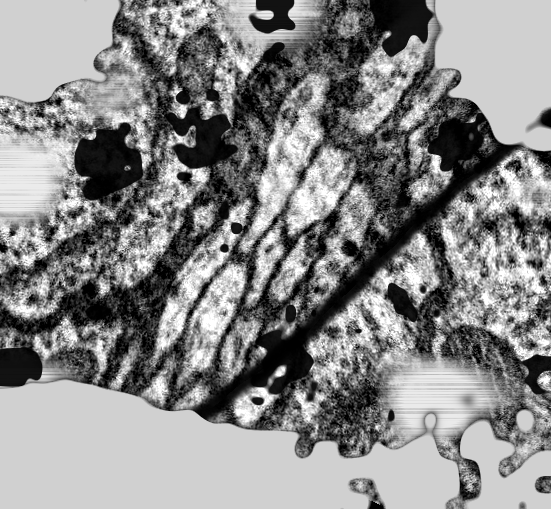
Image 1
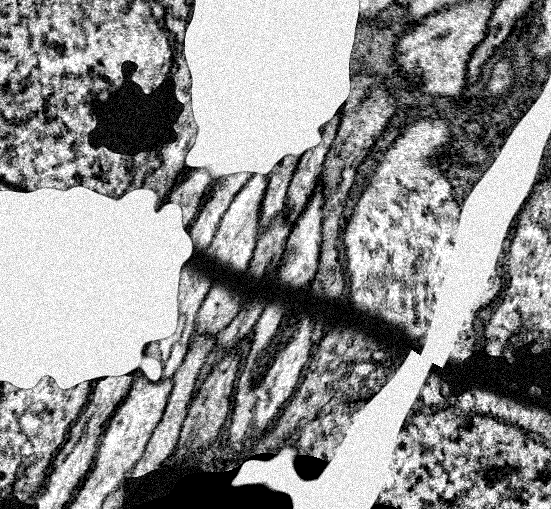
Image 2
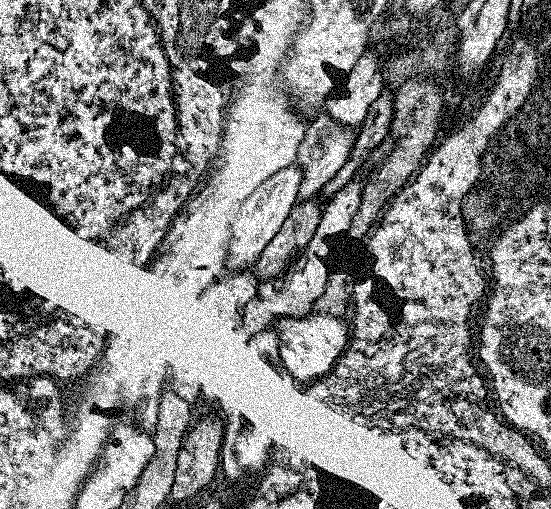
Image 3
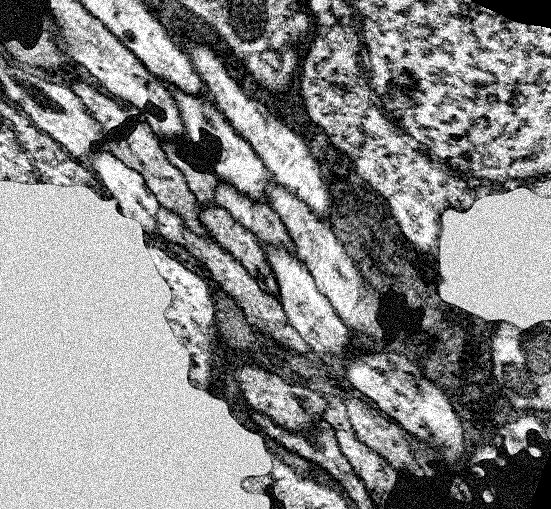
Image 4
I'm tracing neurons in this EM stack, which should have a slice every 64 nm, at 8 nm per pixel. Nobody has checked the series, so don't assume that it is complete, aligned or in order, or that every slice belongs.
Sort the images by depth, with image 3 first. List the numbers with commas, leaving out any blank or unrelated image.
3, 2, 1, 4

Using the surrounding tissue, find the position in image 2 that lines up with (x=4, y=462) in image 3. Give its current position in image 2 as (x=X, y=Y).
(x=45, y=389)

